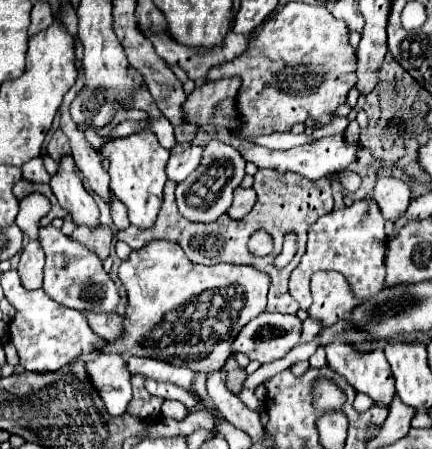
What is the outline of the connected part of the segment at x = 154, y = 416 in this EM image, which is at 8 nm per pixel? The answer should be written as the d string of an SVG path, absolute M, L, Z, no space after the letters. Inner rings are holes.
M134 373L132 375L132 387L134 387L134 397L128 405L128 413L130 415L136 415L140 417L142 421L150 421L150 423L156 423L162 419L162 403L164 399L162 397L156 397L156 395L150 395L144 387L144 381L146 381L146 375L142 373Z

